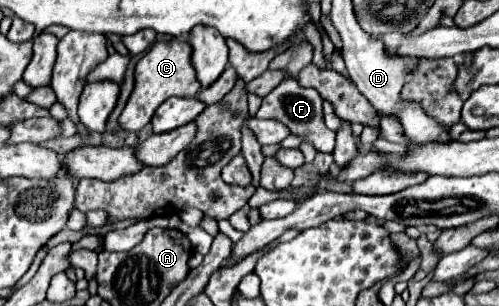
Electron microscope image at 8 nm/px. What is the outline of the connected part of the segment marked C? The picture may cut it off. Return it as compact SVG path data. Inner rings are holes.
M174 38L168 42L154 42L152 48L138 60L134 70L134 90L118 118L118 124L124 130L130 130L130 132L142 130L150 122L156 108L170 96L192 98L198 94L200 82L196 78L196 70L190 64L190 54L192 54L190 44Z

